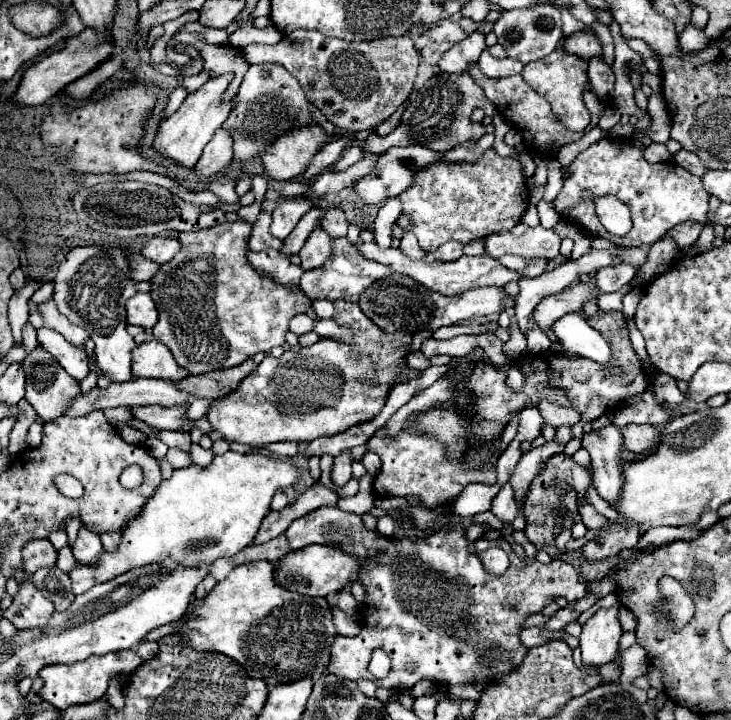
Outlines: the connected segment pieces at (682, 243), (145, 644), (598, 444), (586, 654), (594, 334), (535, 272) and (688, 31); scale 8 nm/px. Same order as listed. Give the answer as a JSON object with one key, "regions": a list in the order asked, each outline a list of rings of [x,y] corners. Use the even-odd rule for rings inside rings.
{"regions":[[[[687,221],[687,223],[679,223],[679,225],[675,225],[671,231],[667,231],[667,233],[671,233],[673,237],[675,237],[675,241],[677,241],[677,247],[683,251],[683,249],[687,249],[687,247],[691,247],[695,241],[697,241],[697,237],[699,237],[699,233],[701,233],[701,223],[695,223],[695,221]]],[[[142,641],[139,643],[136,653],[143,659],[143,661],[149,661],[151,657],[157,655],[157,641]]],[[[607,423],[597,431],[585,433],[583,447],[591,455],[593,487],[609,505],[615,507],[619,503],[619,495],[623,489],[621,429],[615,423]]],[[[619,607],[599,609],[585,625],[579,637],[583,665],[603,665],[615,659],[621,637]]],[[[571,313],[571,315],[563,315],[561,319],[557,319],[553,323],[553,333],[557,335],[563,351],[573,351],[579,357],[587,357],[591,361],[597,361],[605,375],[615,375],[619,371],[623,371],[623,367],[619,367],[613,361],[613,353],[609,343],[601,337],[601,333],[597,329],[593,329],[587,319],[579,313]]],[[[531,259],[525,267],[525,275],[527,277],[539,277],[547,267],[547,259]]],[[[687,23],[685,25],[685,31],[679,33],[679,45],[685,53],[693,53],[693,51],[699,51],[703,49],[705,45],[709,43],[707,35],[703,35],[701,29],[697,29],[693,23]]]]}

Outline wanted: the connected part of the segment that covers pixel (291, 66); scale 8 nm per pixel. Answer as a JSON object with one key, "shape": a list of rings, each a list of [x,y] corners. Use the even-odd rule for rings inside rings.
{"shape":[[[297,29],[285,35],[277,45],[247,45],[243,49],[249,63],[279,63],[295,75],[307,91],[309,101],[345,131],[363,131],[389,119],[413,91],[419,51],[411,37],[381,37],[375,41],[347,43],[325,37],[319,31]],[[373,71],[377,79],[373,79]]]}

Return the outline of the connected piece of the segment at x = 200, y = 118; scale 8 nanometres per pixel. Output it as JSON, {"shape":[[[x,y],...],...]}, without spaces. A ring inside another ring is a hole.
{"shape":[[[221,75],[221,77],[209,79],[199,91],[189,95],[183,101],[183,105],[169,119],[165,119],[159,125],[155,141],[153,141],[155,151],[161,153],[163,157],[175,161],[177,165],[181,165],[185,169],[193,169],[195,163],[199,161],[199,155],[201,155],[203,147],[211,141],[211,135],[223,125],[223,121],[227,119],[227,115],[233,107],[235,99],[231,99],[229,103],[221,103],[221,97],[223,97],[229,81],[231,81],[231,75]]]}

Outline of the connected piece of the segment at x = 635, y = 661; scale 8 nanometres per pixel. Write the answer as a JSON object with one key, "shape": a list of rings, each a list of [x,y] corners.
{"shape":[[[635,643],[631,649],[627,649],[623,653],[623,667],[621,667],[621,679],[619,685],[623,689],[627,689],[637,701],[647,701],[647,691],[641,691],[633,685],[633,681],[641,675],[645,675],[649,669],[649,659],[647,659],[647,651]]]}

